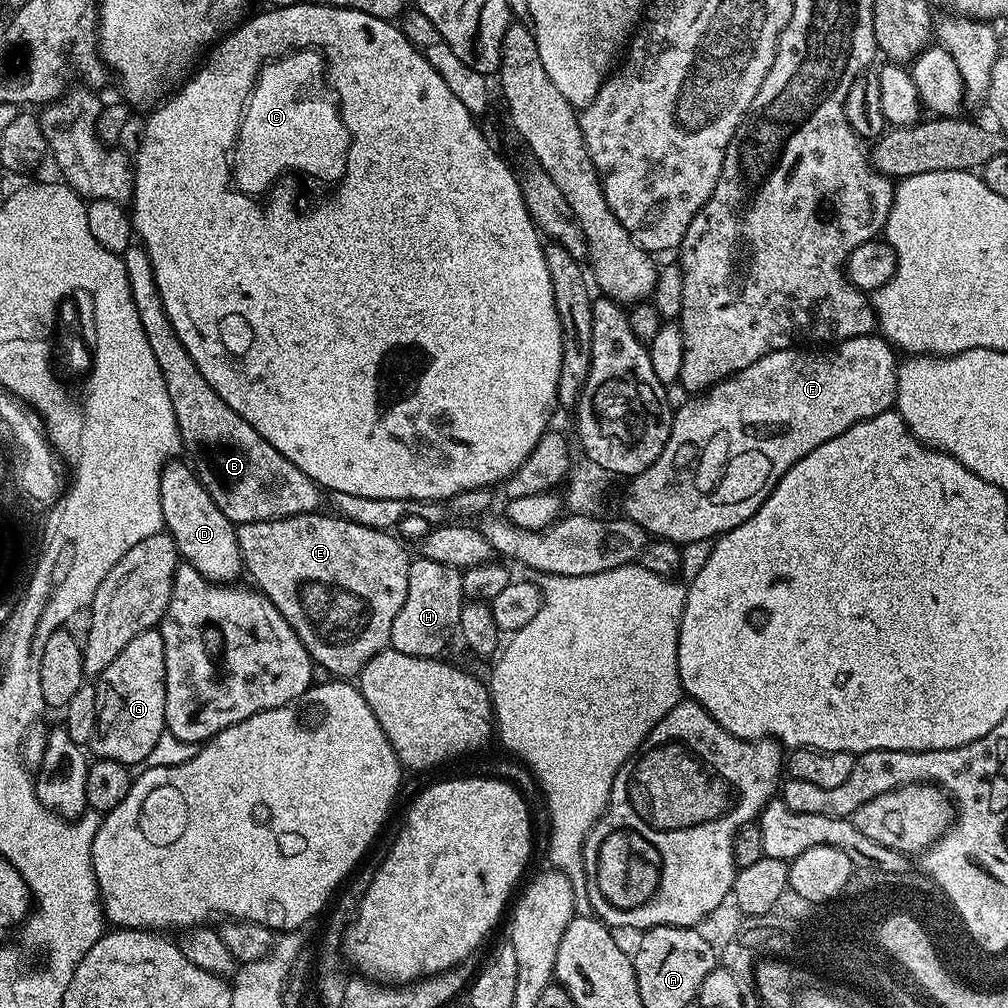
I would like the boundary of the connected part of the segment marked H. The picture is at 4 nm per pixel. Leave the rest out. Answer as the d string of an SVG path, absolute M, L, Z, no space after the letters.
M423 558L413 559L408 566L406 602L402 602L402 610L398 610L394 626L390 626L390 647L411 656L439 657L452 636L454 640L457 635L460 611L465 602L461 569L442 566L442 562L430 562Z

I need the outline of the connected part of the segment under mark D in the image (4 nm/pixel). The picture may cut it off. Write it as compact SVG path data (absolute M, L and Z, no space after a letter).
M169 460L160 475L164 528L176 544L179 559L194 566L198 574L218 584L239 581L236 579L242 576L242 561L236 525L230 518L226 518L226 514L222 514L222 510L218 510L218 506L214 506L214 498L206 494L195 471L181 460Z

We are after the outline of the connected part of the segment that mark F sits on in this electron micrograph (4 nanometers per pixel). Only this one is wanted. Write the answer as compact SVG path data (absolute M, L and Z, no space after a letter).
M880 334L850 338L843 340L838 345L824 346L819 350L805 350L803 347L797 346L766 354L762 358L758 358L758 362L754 362L754 366L746 366L746 370L727 376L707 392L693 395L683 406L675 409L670 426L670 438L666 438L666 446L662 446L662 454L658 454L658 458L654 458L654 462L650 466L646 466L646 470L642 470L637 476L631 477L627 481L628 489L624 492L623 515L636 522L638 526L644 527L649 537L673 540L675 544L681 546L699 540L719 538L725 532L734 530L734 526L742 526L742 522L749 520L758 510L758 506L762 506L762 502L766 502L766 498L774 490L774 486L780 481L782 474L786 474L786 470L790 470L790 466L794 466L794 462L806 458L806 454L810 454L810 450L814 450L817 446L822 446L822 442L830 442L830 438L838 438L838 434L850 430L850 426L854 426L866 418L874 418L874 414L887 412L895 405L896 370L898 367L898 359L896 360L895 355L897 356L897 353L894 351L893 345L889 344Z

